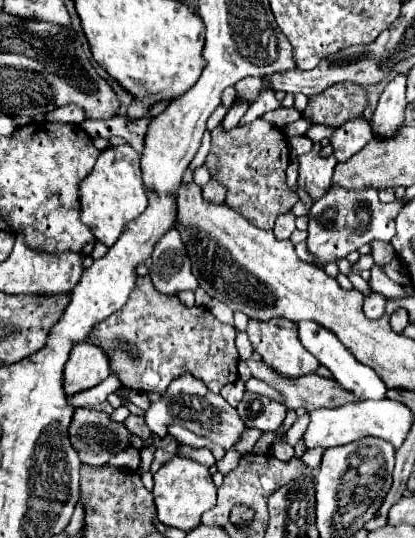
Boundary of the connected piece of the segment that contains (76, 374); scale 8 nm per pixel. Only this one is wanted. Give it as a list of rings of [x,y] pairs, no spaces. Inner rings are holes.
[[[93,340],[73,346],[69,364],[65,366],[65,392],[69,396],[89,390],[111,374],[111,358]]]

